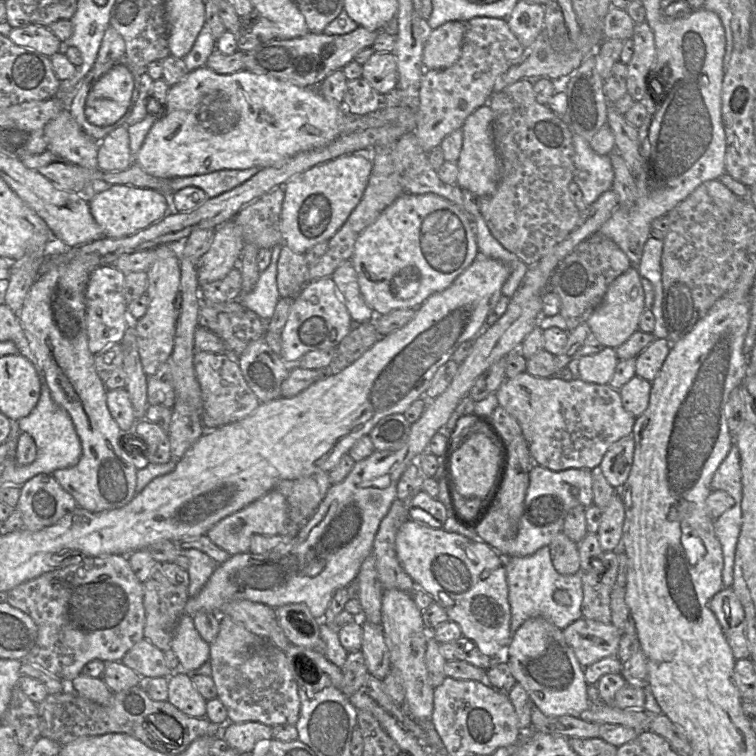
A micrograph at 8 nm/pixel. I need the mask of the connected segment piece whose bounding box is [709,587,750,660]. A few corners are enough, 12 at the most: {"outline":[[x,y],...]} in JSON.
{"outline":[[732,587],[709,602],[735,660],[750,657],[743,606]]}

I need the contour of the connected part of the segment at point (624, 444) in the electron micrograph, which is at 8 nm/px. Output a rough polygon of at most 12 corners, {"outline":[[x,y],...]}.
{"outline":[[632,435],[615,442],[600,468],[614,489],[632,468]]}

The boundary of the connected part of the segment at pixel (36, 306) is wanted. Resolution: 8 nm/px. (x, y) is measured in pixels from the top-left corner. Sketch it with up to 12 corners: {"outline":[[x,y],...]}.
{"outline":[[79,261],[18,313],[82,446],[53,473],[90,512],[127,505],[137,469],[88,347]]}

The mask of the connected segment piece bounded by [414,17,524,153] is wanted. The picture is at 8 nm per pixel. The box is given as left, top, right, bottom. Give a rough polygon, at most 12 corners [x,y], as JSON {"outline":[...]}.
{"outline":[[507,20],[464,22],[459,60],[425,69],[426,153],[488,103],[524,51]]}

